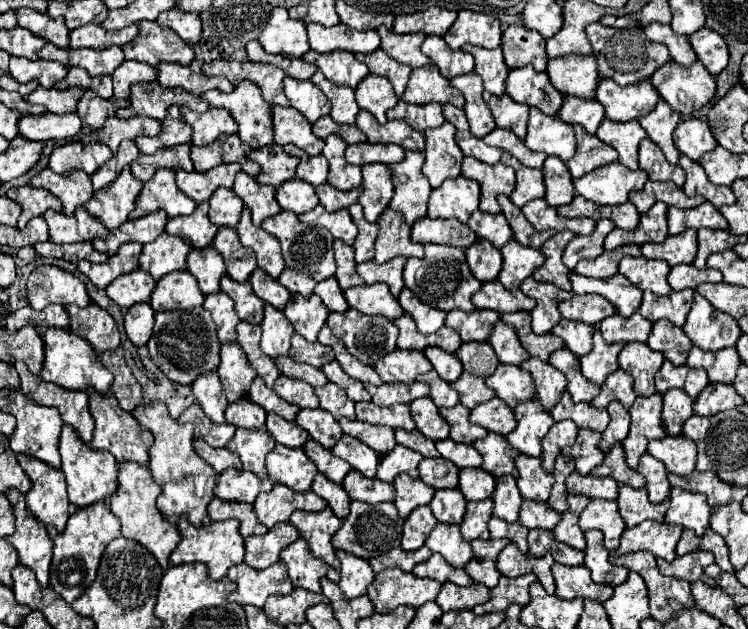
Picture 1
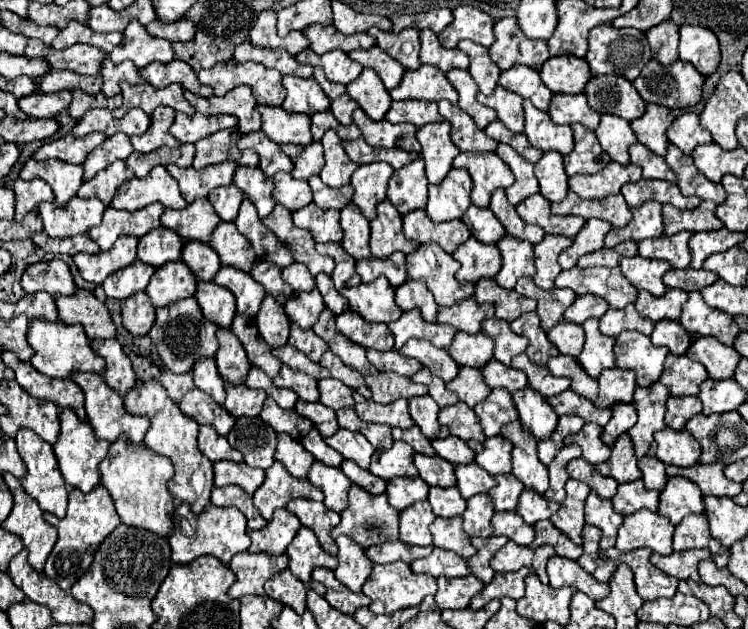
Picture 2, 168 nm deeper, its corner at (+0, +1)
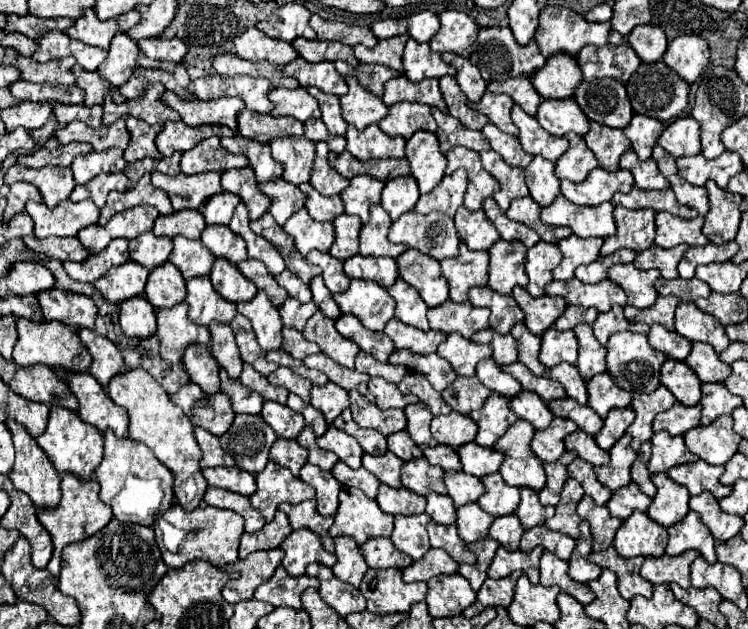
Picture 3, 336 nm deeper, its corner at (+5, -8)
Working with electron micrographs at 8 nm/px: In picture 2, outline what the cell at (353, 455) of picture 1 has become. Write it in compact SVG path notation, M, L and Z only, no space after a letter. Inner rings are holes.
M338 429L336 435L328 437L326 443L336 449L344 459L350 459L358 463L362 469L370 467L370 459L374 453L374 447L368 443L368 439L362 433L354 433L348 429Z

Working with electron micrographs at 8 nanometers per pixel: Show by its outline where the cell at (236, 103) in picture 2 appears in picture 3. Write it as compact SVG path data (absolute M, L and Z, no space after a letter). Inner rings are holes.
M163 92L161 100L165 100L165 104L169 108L179 112L181 120L187 126L223 124L223 126L229 126L233 132L237 132L237 128L235 128L237 114L245 108L243 100L239 100L239 98L219 98L219 100L211 100L211 102L199 102L199 100L183 102L175 92Z

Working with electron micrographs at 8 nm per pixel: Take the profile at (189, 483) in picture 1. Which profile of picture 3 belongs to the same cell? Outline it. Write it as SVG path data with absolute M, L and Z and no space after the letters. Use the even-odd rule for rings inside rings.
M131 368L115 374L107 386L107 394L115 404L127 408L129 414L129 438L147 444L153 454L165 464L175 476L175 498L185 510L193 510L201 504L207 490L207 482L201 474L199 460L201 448L193 436L193 424L187 420L183 410L171 404L167 392L155 382L155 378L143 368Z

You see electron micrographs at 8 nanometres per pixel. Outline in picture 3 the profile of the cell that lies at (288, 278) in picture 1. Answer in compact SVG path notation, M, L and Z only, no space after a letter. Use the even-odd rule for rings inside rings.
M283 270L281 274L277 274L277 276L275 276L275 280L279 282L279 286L283 286L283 288L289 292L289 296L297 298L299 302L309 302L309 300L311 300L311 290L309 290L309 284L301 282L301 280L299 280L293 272Z

